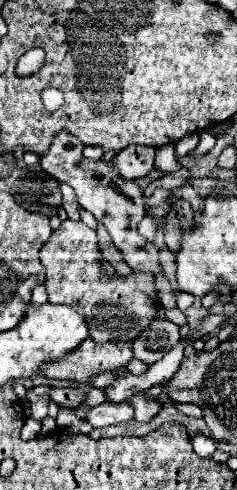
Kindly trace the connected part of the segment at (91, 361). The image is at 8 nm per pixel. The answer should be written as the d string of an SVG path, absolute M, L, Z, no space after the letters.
M88 337L86 341L82 341L80 349L72 349L72 353L66 353L64 359L52 361L52 365L44 365L44 369L40 369L40 373L44 377L50 377L50 379L88 381L88 377L92 373L98 373L98 371L116 371L118 367L124 367L130 359L132 359L130 341L116 341L116 343L114 341L106 341L104 345L96 345L96 341L92 341Z

